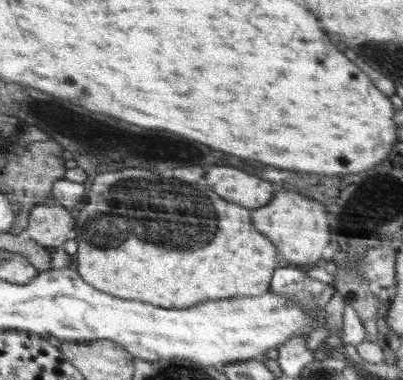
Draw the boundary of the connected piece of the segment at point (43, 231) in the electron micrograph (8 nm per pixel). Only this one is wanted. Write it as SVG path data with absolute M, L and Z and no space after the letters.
M53 202L37 205L31 213L31 224L27 229L32 238L47 247L62 248L62 245L75 235L77 219L72 217L71 210L60 203Z

